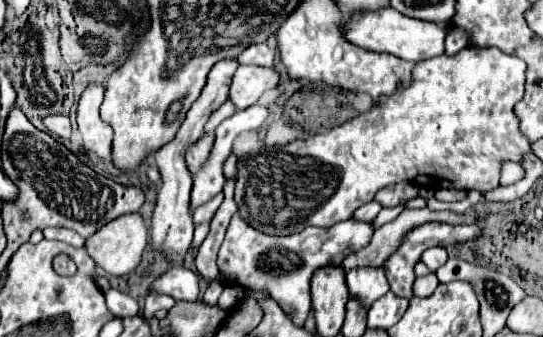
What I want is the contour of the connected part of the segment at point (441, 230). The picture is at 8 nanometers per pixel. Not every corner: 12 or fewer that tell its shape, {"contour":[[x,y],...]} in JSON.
{"contour":[[475,224],[415,226],[385,260],[391,292],[413,298],[414,268],[431,246],[481,236]]}

